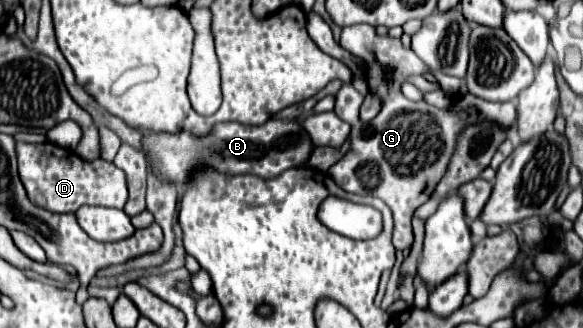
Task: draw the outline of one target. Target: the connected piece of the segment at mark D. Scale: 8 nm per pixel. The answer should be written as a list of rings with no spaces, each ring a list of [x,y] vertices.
[[[16,143],[20,179],[28,191],[28,199],[54,213],[76,213],[82,205],[118,207],[122,209],[128,201],[124,173],[104,159],[84,161],[70,149],[62,149],[54,143]]]

